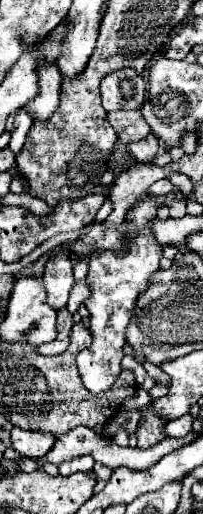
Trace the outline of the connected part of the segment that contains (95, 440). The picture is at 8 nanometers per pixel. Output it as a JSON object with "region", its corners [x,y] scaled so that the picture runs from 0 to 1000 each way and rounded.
{"region":[[[379,829],[369,837],[340,837],[330,844],[291,848],[271,868],[241,875],[232,891],[172,891],[172,903],[182,903],[182,914],[212,914],[222,903],[271,903],[291,907],[300,899],[340,899],[350,891],[369,887],[409,887],[409,883],[438,883],[468,899],[527,907],[527,911],[576,911],[576,907],[616,907],[616,911],[645,911],[645,914],[724,914],[783,895],[764,872],[734,872],[734,875],[685,875],[685,872],[596,872],[576,868],[557,856],[498,848],[498,844],[468,844],[468,837],[429,833],[429,829]]]}

